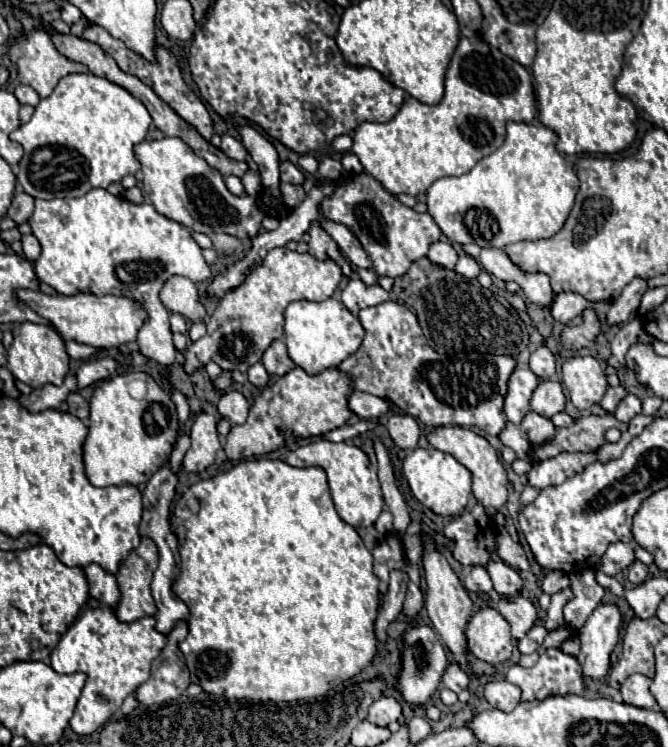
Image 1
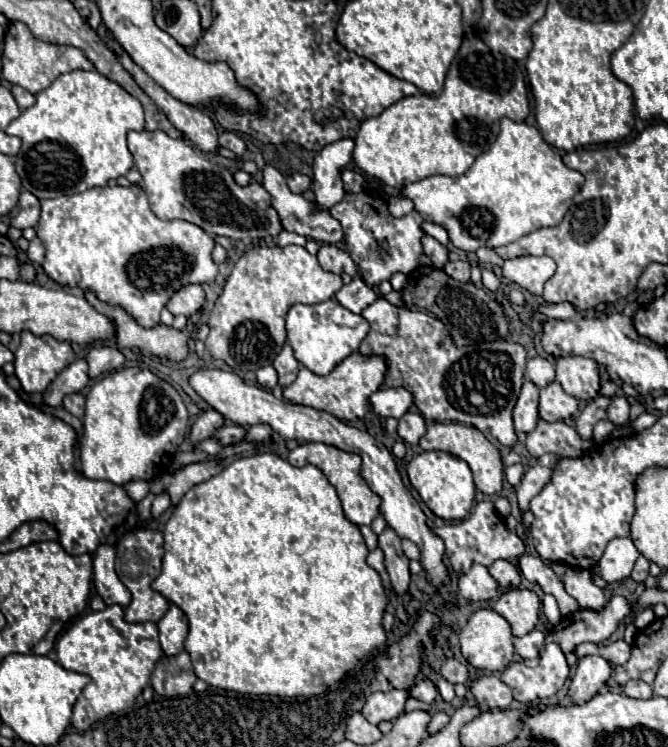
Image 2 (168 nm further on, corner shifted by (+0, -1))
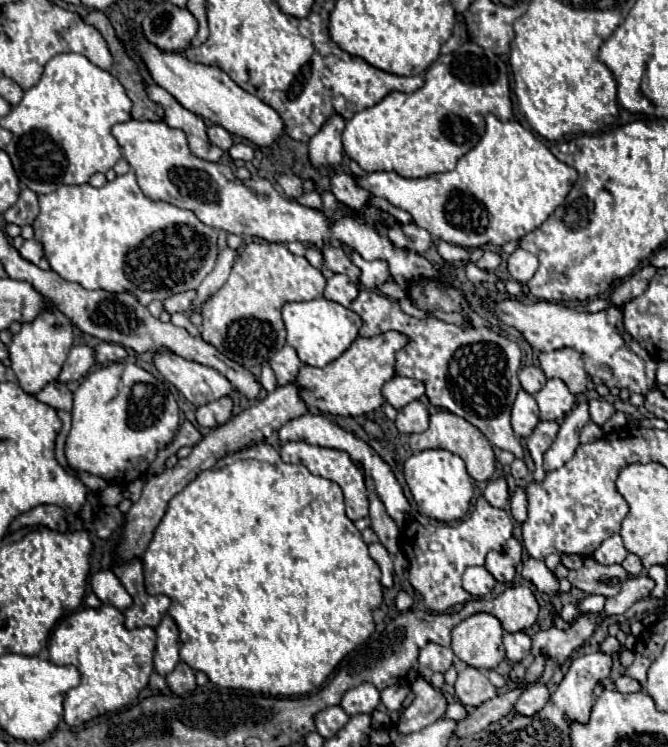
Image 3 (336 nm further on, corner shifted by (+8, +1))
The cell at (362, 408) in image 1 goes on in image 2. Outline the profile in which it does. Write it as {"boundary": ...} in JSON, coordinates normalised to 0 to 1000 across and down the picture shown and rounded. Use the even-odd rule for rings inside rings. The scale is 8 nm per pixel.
{"boundary":[[[575,518],[563,523],[554,537],[566,556],[599,561],[617,545],[617,526],[605,518]]]}

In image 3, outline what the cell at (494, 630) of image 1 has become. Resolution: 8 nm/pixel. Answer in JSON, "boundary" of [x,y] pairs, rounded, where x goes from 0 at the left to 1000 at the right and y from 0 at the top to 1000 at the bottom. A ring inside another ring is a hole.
{"boundary":[[[710,821],[677,842],[680,877],[713,896],[743,896],[757,880],[751,837],[734,821]]]}

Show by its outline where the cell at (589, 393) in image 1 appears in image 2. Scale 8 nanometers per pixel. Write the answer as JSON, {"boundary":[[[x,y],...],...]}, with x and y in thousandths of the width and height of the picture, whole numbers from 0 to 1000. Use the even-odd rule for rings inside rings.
{"boundary":[[[835,478],[832,483],[832,510],[844,518],[847,526],[862,534],[883,537],[898,523],[895,486],[880,478]]]}

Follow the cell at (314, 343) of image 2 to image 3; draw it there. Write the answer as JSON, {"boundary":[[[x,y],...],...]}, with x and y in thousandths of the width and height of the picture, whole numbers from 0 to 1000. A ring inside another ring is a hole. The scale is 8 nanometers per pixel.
{"boundary":[[[485,398],[458,406],[428,406],[422,411],[422,427],[428,435],[428,459],[443,467],[452,486],[467,491],[488,491],[494,483],[506,481],[524,459],[536,451],[542,427],[527,416]]]}

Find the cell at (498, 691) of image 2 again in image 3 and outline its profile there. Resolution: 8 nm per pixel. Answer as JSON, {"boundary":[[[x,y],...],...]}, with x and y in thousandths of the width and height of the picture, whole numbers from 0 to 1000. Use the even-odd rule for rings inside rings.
{"boundary":[[[695,893],[686,901],[680,922],[686,936],[701,946],[722,944],[725,938],[743,933],[746,928],[746,922],[734,914],[734,909],[725,901],[719,901],[719,896],[710,896],[710,893]]]}

